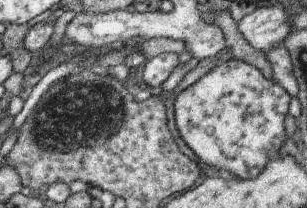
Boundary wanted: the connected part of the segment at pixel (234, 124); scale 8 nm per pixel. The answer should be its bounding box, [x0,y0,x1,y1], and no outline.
[174,60,291,179]

